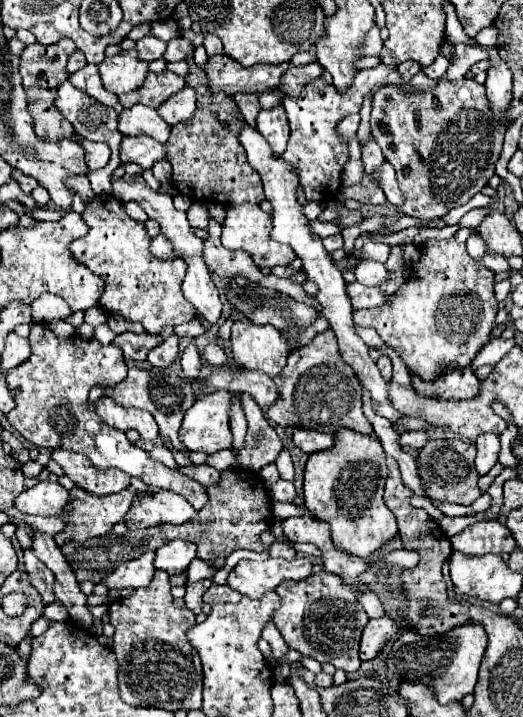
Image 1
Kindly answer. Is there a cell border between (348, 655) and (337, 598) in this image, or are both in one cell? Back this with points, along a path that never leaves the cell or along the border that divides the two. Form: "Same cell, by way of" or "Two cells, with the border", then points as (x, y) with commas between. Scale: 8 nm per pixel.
Same cell, by way of (336, 627)

